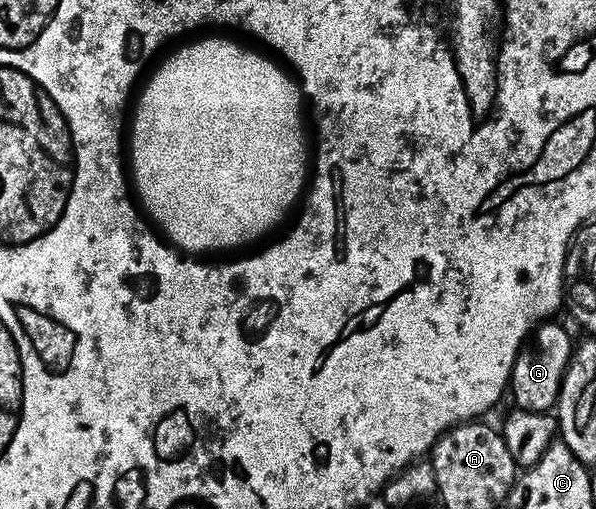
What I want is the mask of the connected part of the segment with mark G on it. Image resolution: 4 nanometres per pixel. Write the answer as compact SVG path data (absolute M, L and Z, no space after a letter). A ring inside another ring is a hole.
M549 320L539 323L514 360L510 379L510 398L512 394L513 400L516 401L513 403L521 410L539 414L551 411L559 400L559 390L562 388L563 376L573 349L574 342L559 321Z

